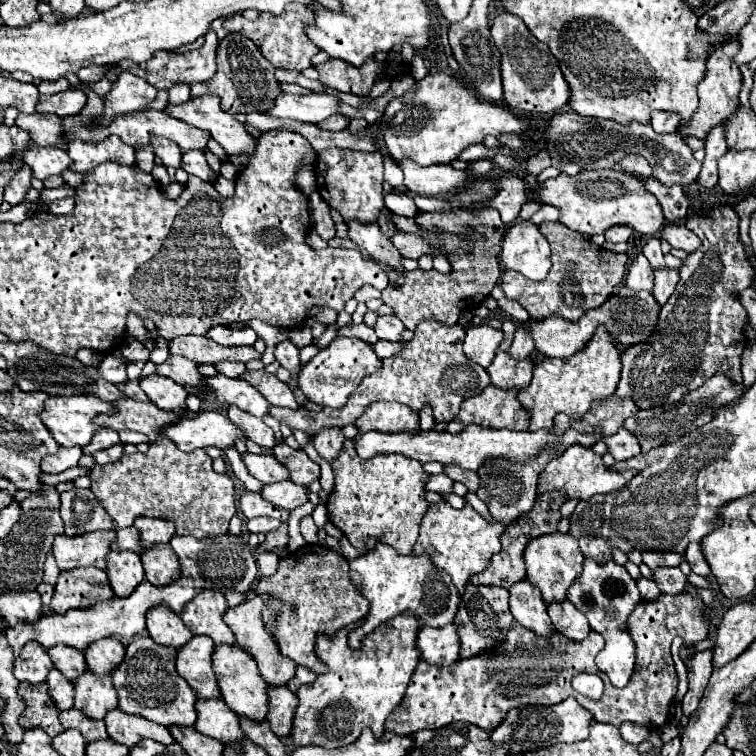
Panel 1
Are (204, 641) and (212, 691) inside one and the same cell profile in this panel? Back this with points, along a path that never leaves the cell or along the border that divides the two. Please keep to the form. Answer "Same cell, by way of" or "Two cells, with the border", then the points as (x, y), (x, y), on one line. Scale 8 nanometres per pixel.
Same cell, by way of (195, 668)

